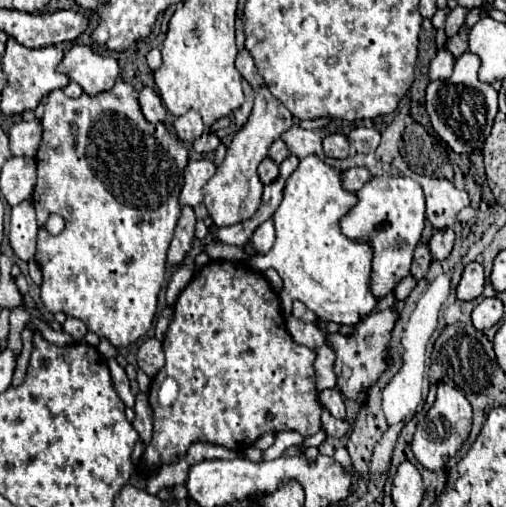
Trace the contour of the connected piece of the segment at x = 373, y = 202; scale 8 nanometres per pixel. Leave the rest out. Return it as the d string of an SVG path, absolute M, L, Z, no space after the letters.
M371 177L361 191L349 215L341 217L341 233L357 243L373 247L373 271L369 289L377 299L389 295L395 285L409 275L413 249L421 239L425 227L425 197L417 181L409 177Z

